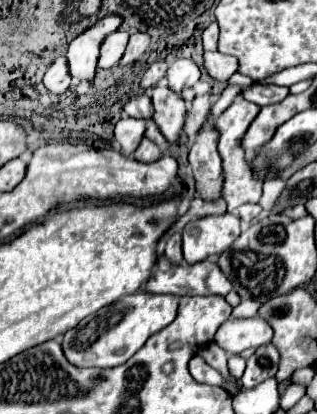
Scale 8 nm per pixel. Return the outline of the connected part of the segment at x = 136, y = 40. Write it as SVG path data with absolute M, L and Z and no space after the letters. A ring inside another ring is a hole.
M133 33L129 37L129 43L127 43L127 49L119 61L119 65L129 65L129 63L135 63L147 49L149 49L149 35L147 33Z

